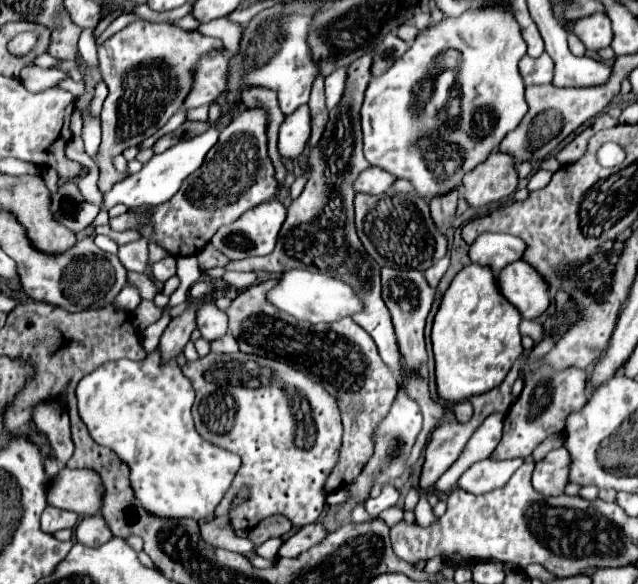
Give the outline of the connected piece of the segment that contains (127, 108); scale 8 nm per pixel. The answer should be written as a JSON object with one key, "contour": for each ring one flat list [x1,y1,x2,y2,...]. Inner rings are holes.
{"contour":[[144,20,130,22,102,44,98,60,102,80,108,86,108,96,100,114,102,142,94,158,100,170,98,190,102,194,128,176,114,168,114,156,122,154,128,146,136,146,150,138,180,110,192,88,192,66,196,66,202,54,216,48,224,48,218,38,208,38,196,30,182,30,172,24,150,24]]}

